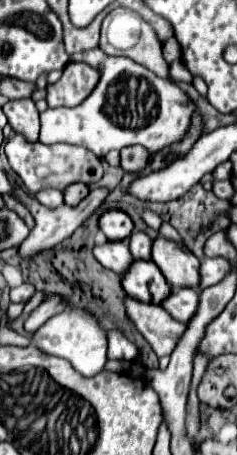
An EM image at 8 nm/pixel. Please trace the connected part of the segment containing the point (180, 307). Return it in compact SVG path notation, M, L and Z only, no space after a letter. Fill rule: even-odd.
M193 289L173 291L173 295L169 295L161 307L165 307L165 311L169 311L177 321L189 323L199 309L199 293Z

